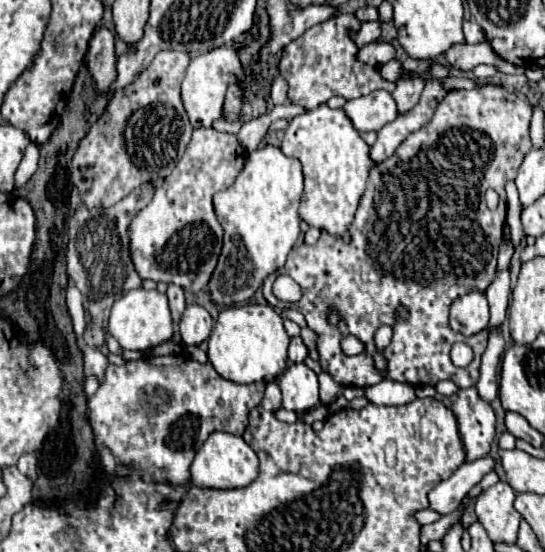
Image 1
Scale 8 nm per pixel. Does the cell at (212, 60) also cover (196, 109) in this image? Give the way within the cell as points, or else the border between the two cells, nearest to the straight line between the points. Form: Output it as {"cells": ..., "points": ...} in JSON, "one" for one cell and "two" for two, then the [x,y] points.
{"cells":"one","points":[[210,87]]}

